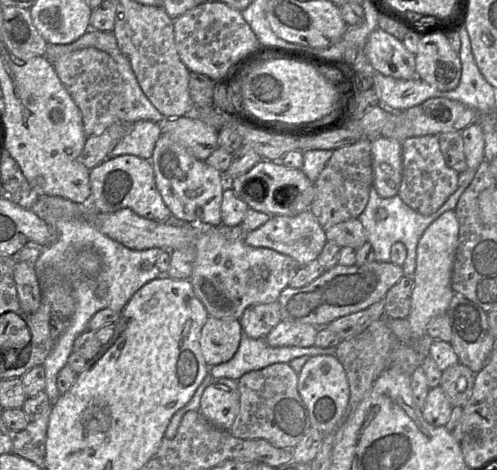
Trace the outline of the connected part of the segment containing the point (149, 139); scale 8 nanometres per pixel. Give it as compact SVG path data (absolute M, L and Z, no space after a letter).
M148 120L135 122L107 158L114 158L121 155L135 155L151 160L156 141L162 133L161 123Z

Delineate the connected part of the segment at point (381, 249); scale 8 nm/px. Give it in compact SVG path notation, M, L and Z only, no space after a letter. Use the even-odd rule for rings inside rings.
M467 168L462 173L459 173L459 175L461 175L461 179L463 179L463 185L461 187L459 187L458 185L458 189L452 195L449 196L446 202L435 213L431 215L422 215L416 212L411 207L406 205L398 194L390 198L381 197L377 193L374 185L372 185L370 188L368 203L364 211L360 214L357 219L361 222L364 227L367 241L371 244L373 248L375 260L379 262L389 262L391 246L395 242L402 242L407 249L407 255L402 265L403 274L408 277L413 277L416 266L417 244L420 237L422 236L426 228L439 216L441 216L448 210L455 210L460 195L471 183L476 171L477 170L471 170ZM378 208L383 208L386 210L387 217L385 219L375 219L375 213Z

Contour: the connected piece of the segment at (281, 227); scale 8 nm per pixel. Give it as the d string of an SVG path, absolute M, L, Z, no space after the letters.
M310 211L295 216L276 215L259 228L244 235L244 241L252 247L272 249L294 259L299 267L306 266L320 255L327 242L325 229L318 223Z

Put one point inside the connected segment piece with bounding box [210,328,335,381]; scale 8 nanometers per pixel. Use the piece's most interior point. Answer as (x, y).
(253, 353)

